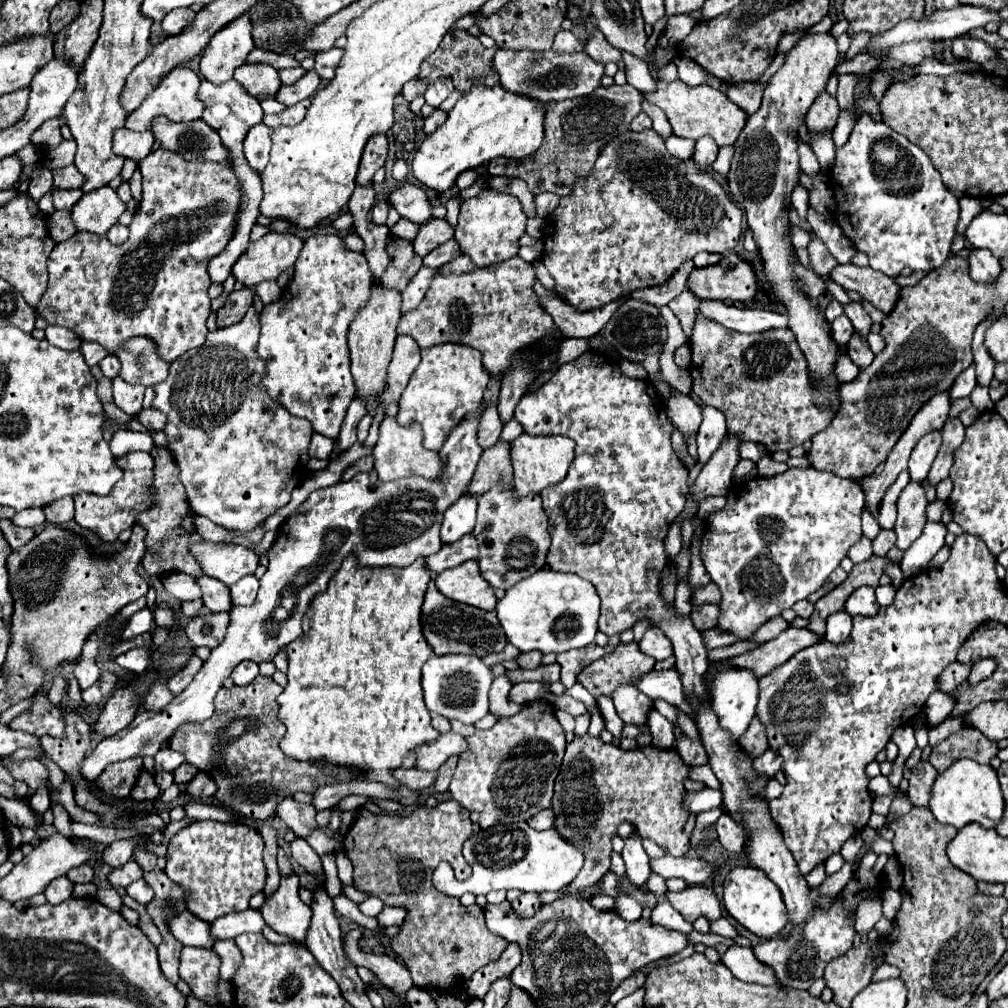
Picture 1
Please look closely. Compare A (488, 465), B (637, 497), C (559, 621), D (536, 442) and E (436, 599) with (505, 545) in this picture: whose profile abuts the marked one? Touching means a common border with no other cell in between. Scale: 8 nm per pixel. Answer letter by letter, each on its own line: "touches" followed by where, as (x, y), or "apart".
A: touches (493, 486)
B: touches (547, 527)
C: touches (525, 577)
D: touches (523, 496)
E: apart

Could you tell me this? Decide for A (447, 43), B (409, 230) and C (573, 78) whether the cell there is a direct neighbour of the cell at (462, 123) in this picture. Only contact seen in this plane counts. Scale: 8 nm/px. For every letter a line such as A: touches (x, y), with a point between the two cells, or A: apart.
A: touches (484, 85)
B: apart
C: touches (521, 95)

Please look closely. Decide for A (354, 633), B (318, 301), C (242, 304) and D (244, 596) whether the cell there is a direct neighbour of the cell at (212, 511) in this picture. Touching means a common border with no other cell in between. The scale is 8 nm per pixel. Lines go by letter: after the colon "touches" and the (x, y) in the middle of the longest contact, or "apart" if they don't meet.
A: apart
B: touches (266, 388)
C: touches (236, 322)
D: apart

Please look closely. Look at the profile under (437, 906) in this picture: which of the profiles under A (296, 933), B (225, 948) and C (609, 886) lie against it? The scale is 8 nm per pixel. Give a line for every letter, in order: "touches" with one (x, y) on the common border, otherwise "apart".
A: apart
B: apart
C: apart

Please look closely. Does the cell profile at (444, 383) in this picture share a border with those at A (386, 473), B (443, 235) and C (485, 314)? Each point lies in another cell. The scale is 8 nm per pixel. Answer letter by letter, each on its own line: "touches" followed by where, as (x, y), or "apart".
A: touches (422, 431)
B: apart
C: touches (467, 346)

